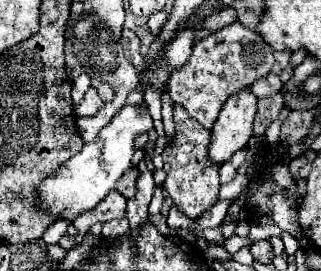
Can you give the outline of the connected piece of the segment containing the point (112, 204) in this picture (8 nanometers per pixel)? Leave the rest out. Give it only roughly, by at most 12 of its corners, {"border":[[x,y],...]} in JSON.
{"border":[[111,191],[99,207],[75,219],[79,237],[97,221],[123,219],[127,199]]}

